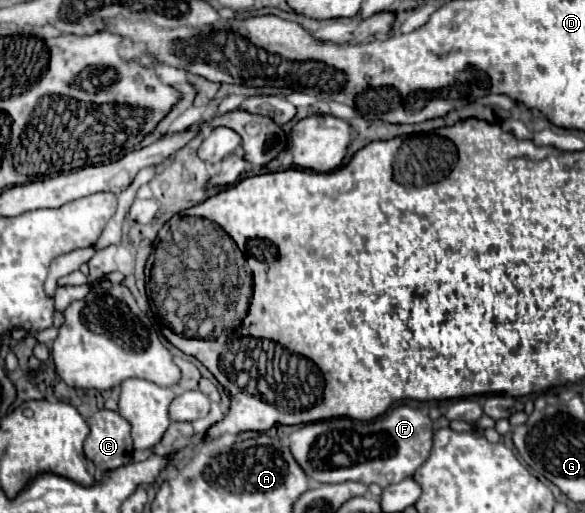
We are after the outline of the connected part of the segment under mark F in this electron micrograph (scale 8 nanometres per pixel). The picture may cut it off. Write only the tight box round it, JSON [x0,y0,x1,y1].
[290,405,432,487]

